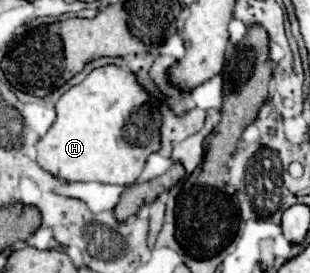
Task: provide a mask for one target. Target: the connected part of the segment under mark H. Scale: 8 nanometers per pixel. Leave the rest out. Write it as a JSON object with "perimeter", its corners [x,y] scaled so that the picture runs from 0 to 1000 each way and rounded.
{"perimeter":[[[348,234],[297,256],[271,300],[200,344],[181,418],[181,447],[123,520],[123,601],[213,667],[419,681],[452,645],[471,579],[516,542],[510,381],[406,249]]]}

